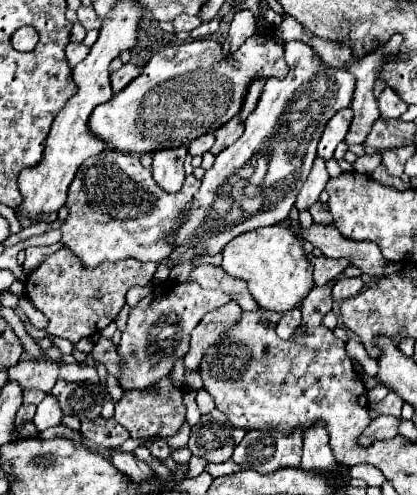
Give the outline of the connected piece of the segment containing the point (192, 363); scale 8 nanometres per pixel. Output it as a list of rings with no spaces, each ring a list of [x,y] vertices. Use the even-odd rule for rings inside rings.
[[[227,302],[225,306],[209,312],[191,332],[191,346],[185,356],[185,368],[195,370],[209,346],[219,342],[221,334],[235,328],[237,320],[241,318],[243,310],[237,302]]]

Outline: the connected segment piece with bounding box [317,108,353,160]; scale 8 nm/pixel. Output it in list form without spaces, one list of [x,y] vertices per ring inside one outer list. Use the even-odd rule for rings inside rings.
[[[343,108],[339,110],[325,126],[325,132],[319,140],[319,146],[317,146],[317,154],[323,158],[323,160],[329,160],[333,156],[333,150],[335,146],[345,138],[347,130],[349,130],[349,122],[353,118],[353,112],[351,108]]]

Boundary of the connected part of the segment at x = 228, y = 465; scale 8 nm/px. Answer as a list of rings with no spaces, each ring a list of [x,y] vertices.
[[[229,459],[227,462],[218,464],[208,463],[205,469],[209,469],[209,473],[214,478],[241,471],[241,467],[237,466],[237,464],[235,464],[231,459]]]

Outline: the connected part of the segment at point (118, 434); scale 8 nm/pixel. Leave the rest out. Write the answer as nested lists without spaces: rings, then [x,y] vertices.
[[[97,418],[97,420],[81,420],[81,434],[85,440],[97,448],[117,448],[129,438],[129,430],[117,424],[113,418]]]

